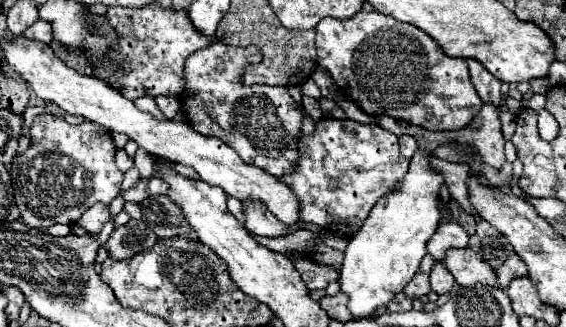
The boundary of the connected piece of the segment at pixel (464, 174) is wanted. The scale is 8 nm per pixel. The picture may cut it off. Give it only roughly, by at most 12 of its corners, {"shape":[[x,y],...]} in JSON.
{"shape":[[430,158],[452,198],[476,216],[468,200],[468,166]]}

